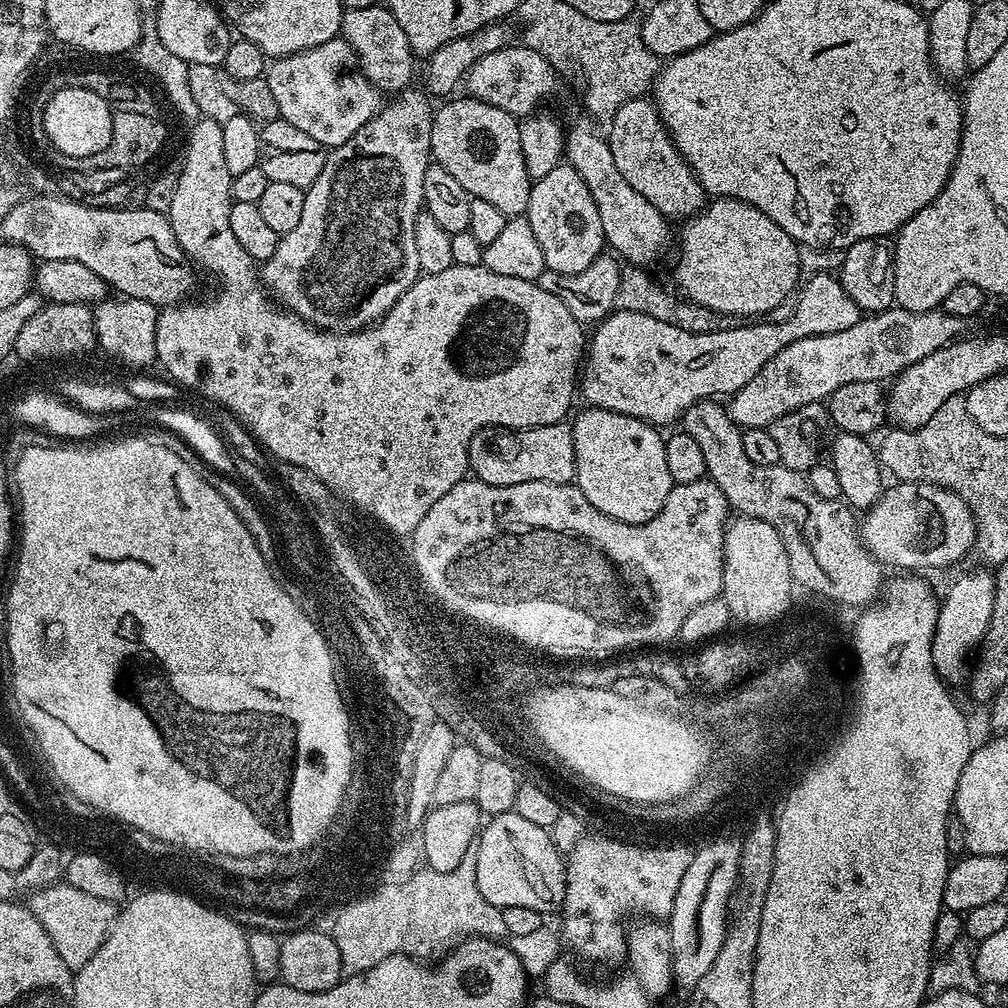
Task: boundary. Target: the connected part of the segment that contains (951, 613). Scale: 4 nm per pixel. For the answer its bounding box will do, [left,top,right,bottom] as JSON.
[932,571,996,685]

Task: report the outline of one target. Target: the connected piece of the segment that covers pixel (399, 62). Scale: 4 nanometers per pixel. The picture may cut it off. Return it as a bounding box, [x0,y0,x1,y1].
[340,3,417,94]

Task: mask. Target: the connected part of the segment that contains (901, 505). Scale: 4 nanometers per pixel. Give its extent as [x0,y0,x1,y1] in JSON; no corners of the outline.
[858,480,976,574]

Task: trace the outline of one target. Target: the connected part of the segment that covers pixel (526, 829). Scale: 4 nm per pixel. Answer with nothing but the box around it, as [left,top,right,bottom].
[477,810,566,914]

